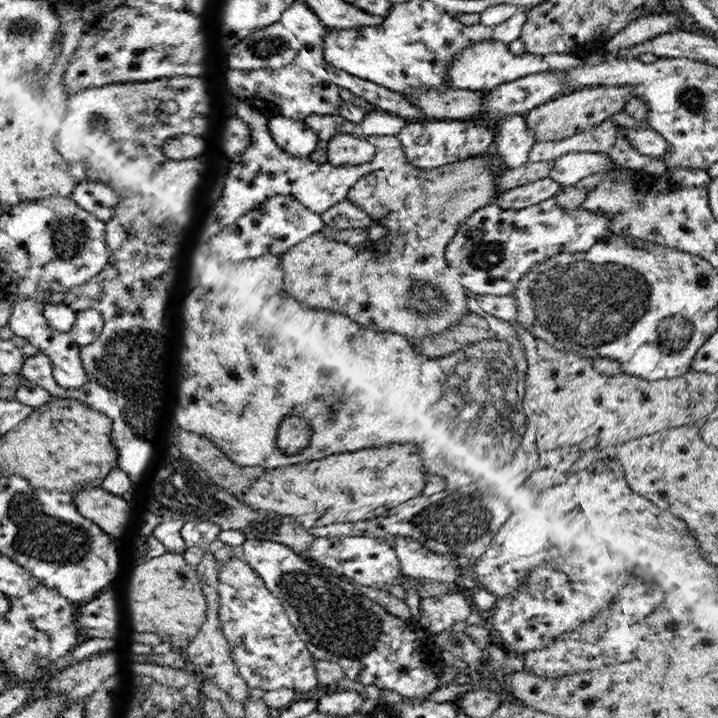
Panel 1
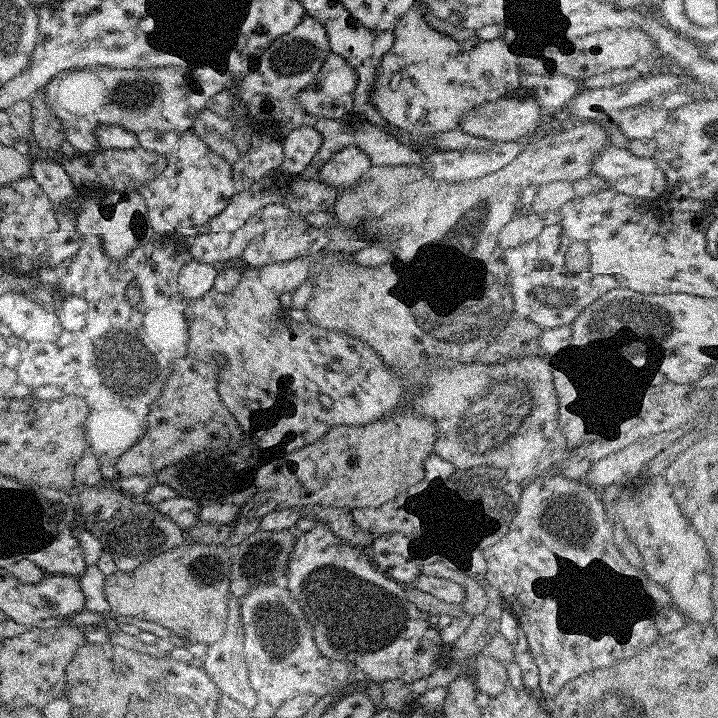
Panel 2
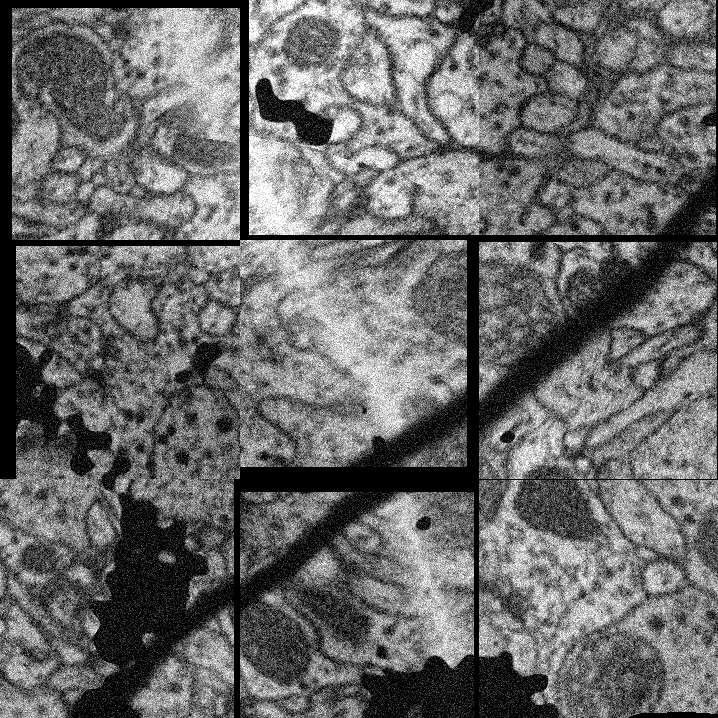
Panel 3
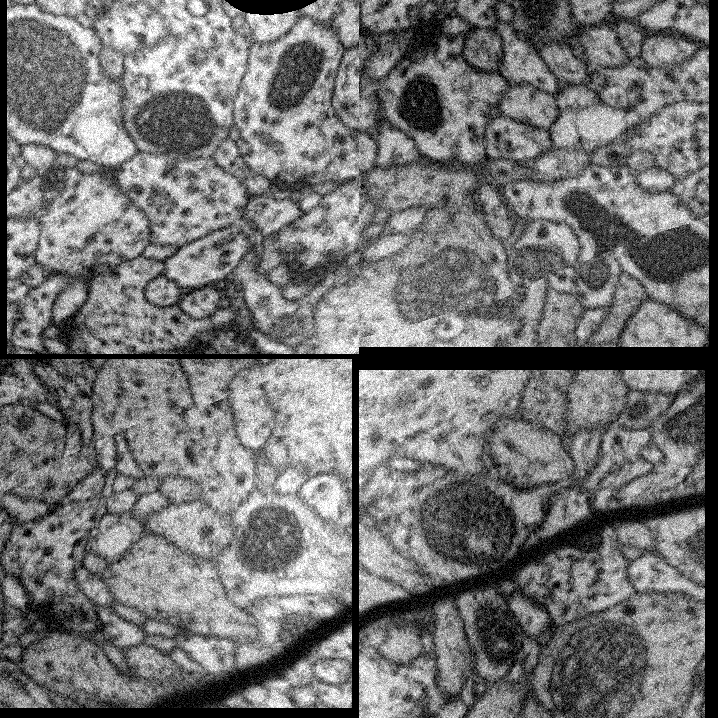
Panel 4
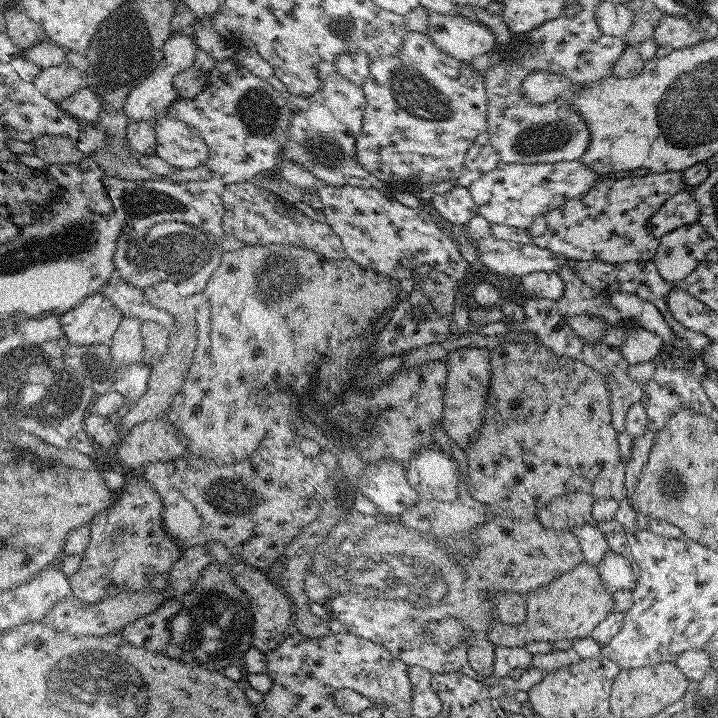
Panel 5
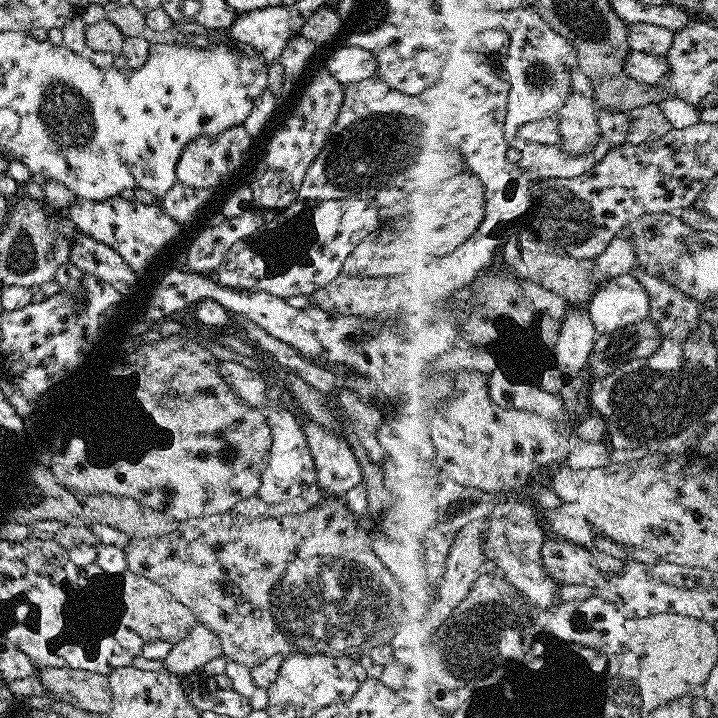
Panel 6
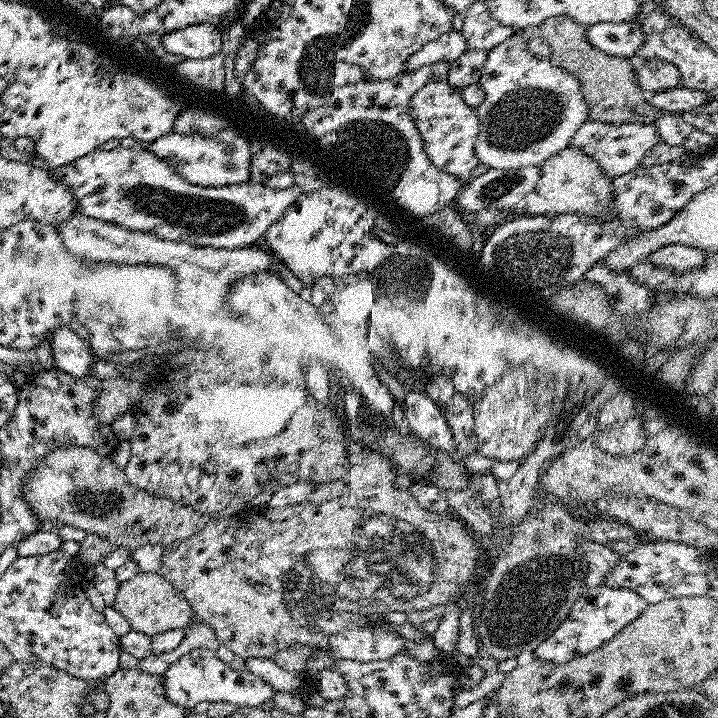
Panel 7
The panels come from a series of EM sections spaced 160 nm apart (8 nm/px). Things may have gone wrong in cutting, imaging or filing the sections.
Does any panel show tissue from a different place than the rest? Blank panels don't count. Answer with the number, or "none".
none

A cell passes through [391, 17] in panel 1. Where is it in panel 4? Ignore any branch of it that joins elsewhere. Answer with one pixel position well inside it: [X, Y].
[432, 95]

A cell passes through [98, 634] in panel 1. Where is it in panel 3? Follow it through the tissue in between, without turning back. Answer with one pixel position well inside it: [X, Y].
[24, 658]

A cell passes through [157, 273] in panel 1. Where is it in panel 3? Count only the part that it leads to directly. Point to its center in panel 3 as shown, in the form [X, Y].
[119, 408]

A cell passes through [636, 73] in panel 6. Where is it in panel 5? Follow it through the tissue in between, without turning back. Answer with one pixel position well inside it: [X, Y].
[86, 106]

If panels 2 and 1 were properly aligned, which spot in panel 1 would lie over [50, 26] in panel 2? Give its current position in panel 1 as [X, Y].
[100, 40]

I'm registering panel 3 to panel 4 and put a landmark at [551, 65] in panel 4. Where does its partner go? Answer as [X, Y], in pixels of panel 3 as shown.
[584, 76]

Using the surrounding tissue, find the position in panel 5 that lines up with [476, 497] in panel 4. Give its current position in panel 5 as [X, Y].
[229, 468]

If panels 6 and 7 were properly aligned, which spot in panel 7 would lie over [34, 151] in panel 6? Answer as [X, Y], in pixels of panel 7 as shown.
[16, 116]

